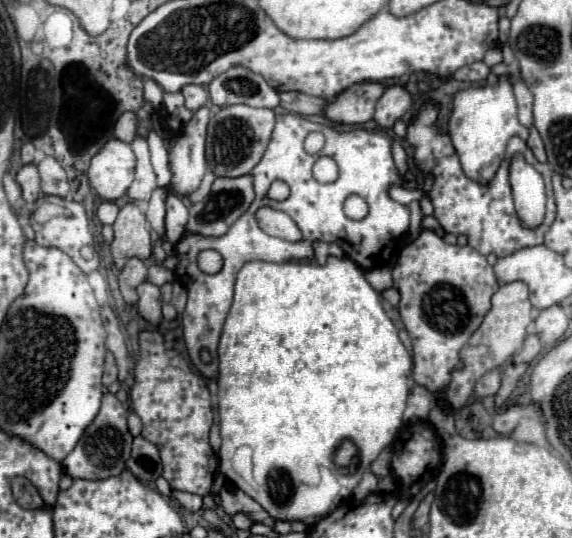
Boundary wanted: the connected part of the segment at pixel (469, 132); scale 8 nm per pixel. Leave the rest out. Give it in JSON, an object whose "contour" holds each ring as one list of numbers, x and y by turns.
{"contour":[[501,76,499,84,495,84,495,86,465,88,453,96,453,110,451,110,451,118,449,118,449,136,451,136,451,142,455,146,455,152,461,160,461,168,467,178,471,178,483,186,489,184,505,158,505,148,513,134,527,138,529,130,525,126,521,126,521,122,517,118,517,104,515,104,513,88,505,76]]}

